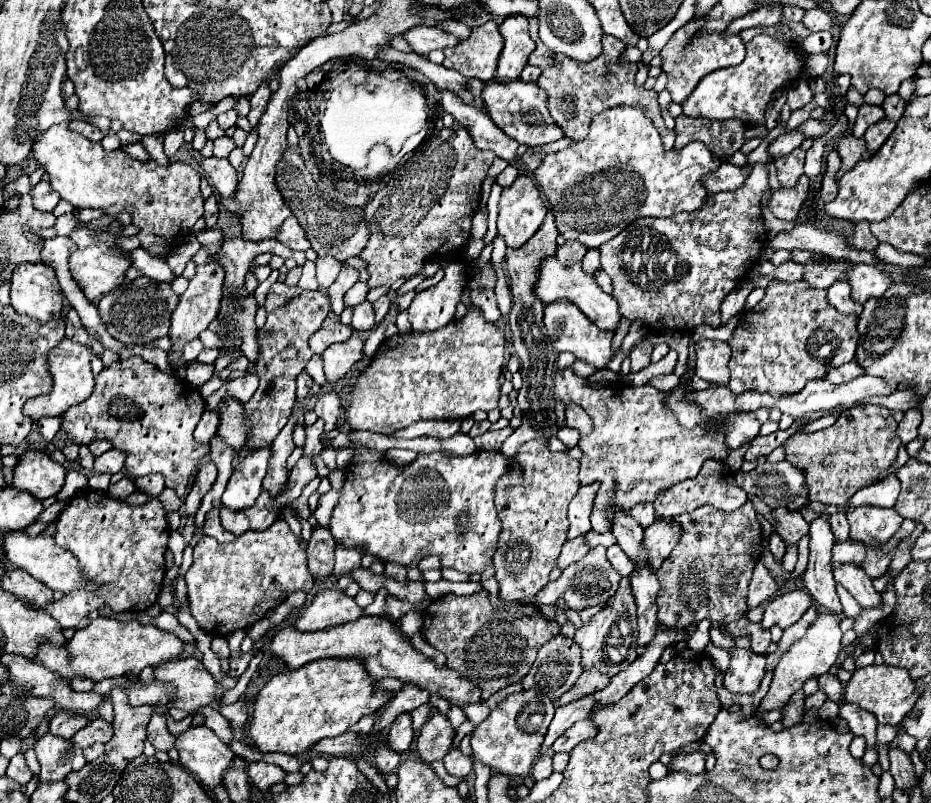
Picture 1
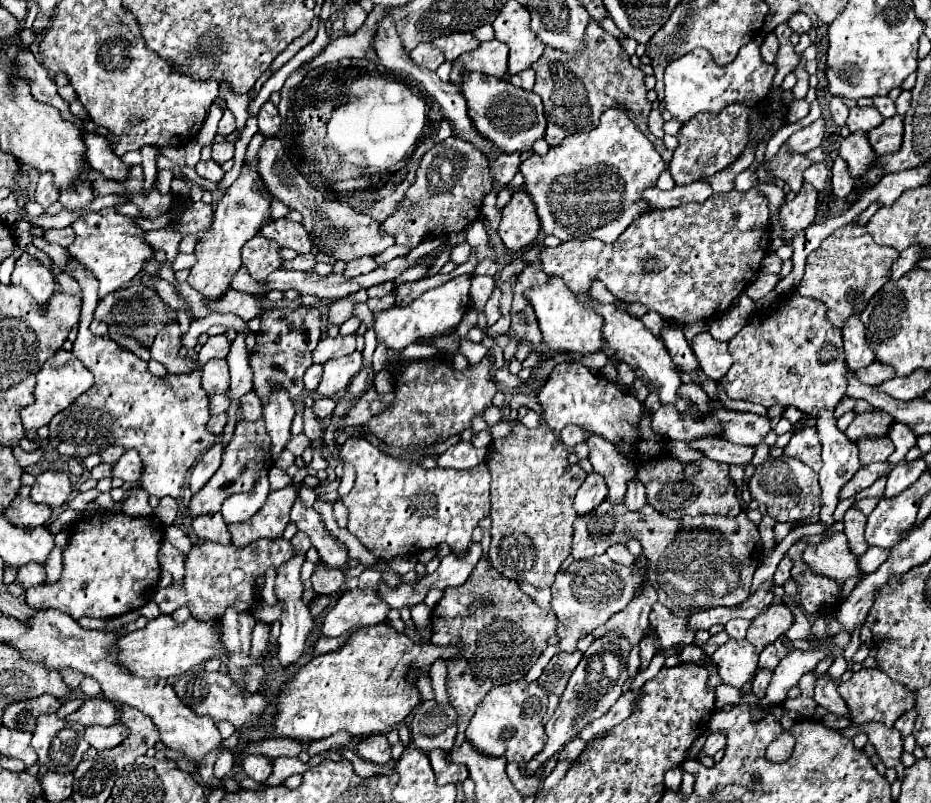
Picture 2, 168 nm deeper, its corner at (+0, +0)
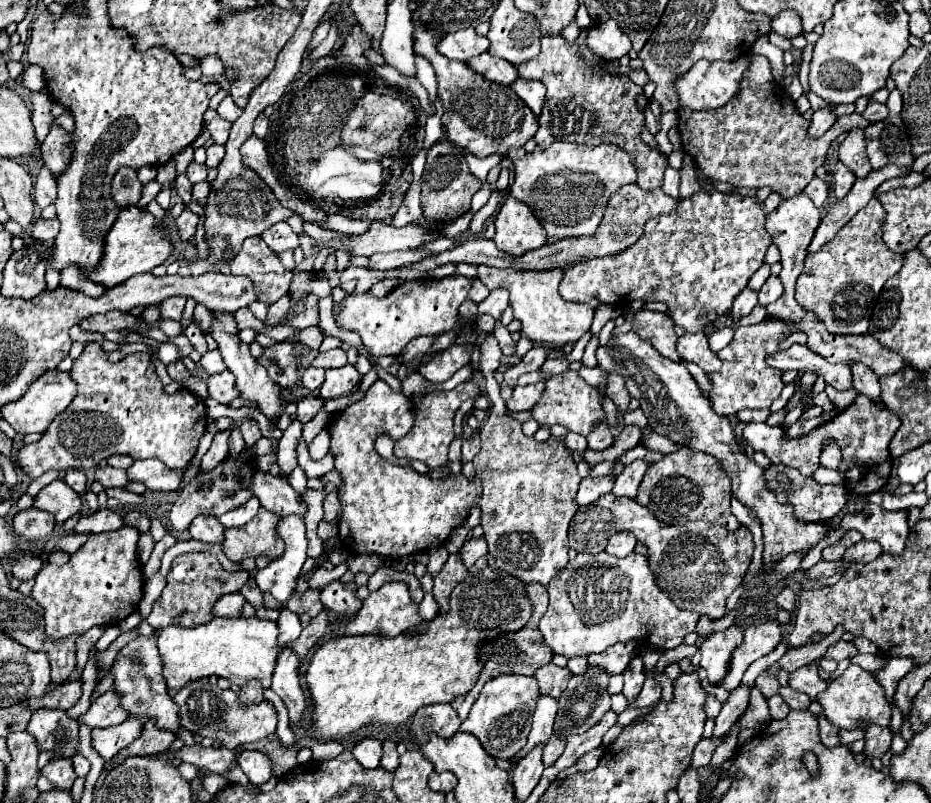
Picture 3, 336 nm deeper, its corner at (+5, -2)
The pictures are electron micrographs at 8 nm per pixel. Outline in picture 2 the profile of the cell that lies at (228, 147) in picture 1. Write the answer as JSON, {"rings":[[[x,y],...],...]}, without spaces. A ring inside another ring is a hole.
{"rings":[[[215,143],[213,145],[213,161],[219,165],[229,161],[229,159],[233,159],[233,151],[235,151],[233,143]]]}

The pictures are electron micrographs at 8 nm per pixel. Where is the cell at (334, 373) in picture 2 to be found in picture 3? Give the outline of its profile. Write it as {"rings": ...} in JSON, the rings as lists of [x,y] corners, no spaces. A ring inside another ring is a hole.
{"rings":[[[346,363],[344,367],[328,369],[326,379],[320,385],[318,393],[322,399],[334,399],[334,397],[344,397],[354,393],[354,389],[360,383],[360,373],[354,369],[354,365]]]}

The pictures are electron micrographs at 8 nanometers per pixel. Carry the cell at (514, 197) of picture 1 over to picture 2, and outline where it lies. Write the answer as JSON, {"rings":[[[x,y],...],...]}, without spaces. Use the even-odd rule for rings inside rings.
{"rings":[[[515,191],[501,215],[497,231],[509,251],[521,251],[537,241],[541,223],[535,213],[535,205],[525,191]]]}

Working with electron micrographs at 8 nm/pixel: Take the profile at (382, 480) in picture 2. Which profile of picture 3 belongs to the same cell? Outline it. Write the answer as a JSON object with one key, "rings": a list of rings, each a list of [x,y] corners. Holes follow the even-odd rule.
{"rings":[[[382,379],[360,401],[340,411],[328,425],[332,435],[330,451],[336,457],[336,469],[344,477],[338,535],[344,549],[352,555],[374,553],[396,561],[418,551],[442,547],[446,537],[468,519],[472,505],[480,501],[482,481],[476,475],[468,479],[464,473],[448,473],[442,479],[430,479],[412,467],[392,465],[376,453],[374,439],[380,433],[389,433],[396,440],[404,437],[410,427],[412,405],[408,397],[392,391]]]}

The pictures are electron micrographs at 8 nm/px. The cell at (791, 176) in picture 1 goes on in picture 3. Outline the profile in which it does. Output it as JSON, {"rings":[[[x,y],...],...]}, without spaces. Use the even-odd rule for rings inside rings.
{"rings":[[[762,55],[750,57],[748,75],[740,95],[716,111],[680,111],[678,131],[684,151],[692,155],[700,171],[712,182],[726,182],[736,187],[770,187],[784,199],[804,191],[814,171],[824,163],[830,141],[848,129],[866,129],[870,123],[858,115],[842,115],[820,139],[808,139],[810,121],[794,115],[794,103],[784,87],[774,85],[770,63]]]}

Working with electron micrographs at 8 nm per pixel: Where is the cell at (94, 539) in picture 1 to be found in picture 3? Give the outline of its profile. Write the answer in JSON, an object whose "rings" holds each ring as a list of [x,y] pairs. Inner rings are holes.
{"rings":[[[128,525],[116,531],[96,533],[70,555],[66,565],[58,567],[48,563],[42,567],[30,597],[44,609],[46,633],[50,639],[86,633],[94,625],[114,625],[136,611],[144,591],[142,565],[136,553],[138,539],[140,531]]]}

